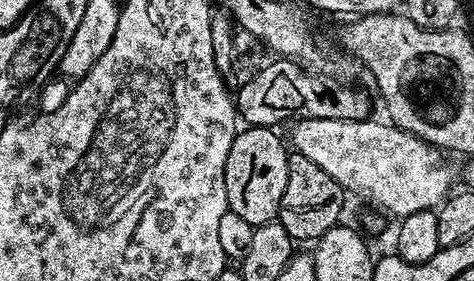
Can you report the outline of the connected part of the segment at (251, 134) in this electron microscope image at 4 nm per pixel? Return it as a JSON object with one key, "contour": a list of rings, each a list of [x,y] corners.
{"contour":[[[246,127],[239,132],[232,143],[232,151],[228,151],[228,163],[224,171],[226,184],[226,204],[229,212],[234,213],[242,221],[247,221],[247,226],[263,225],[275,220],[278,216],[280,199],[284,195],[284,183],[288,183],[288,149],[277,137],[275,130],[270,127]]]}

